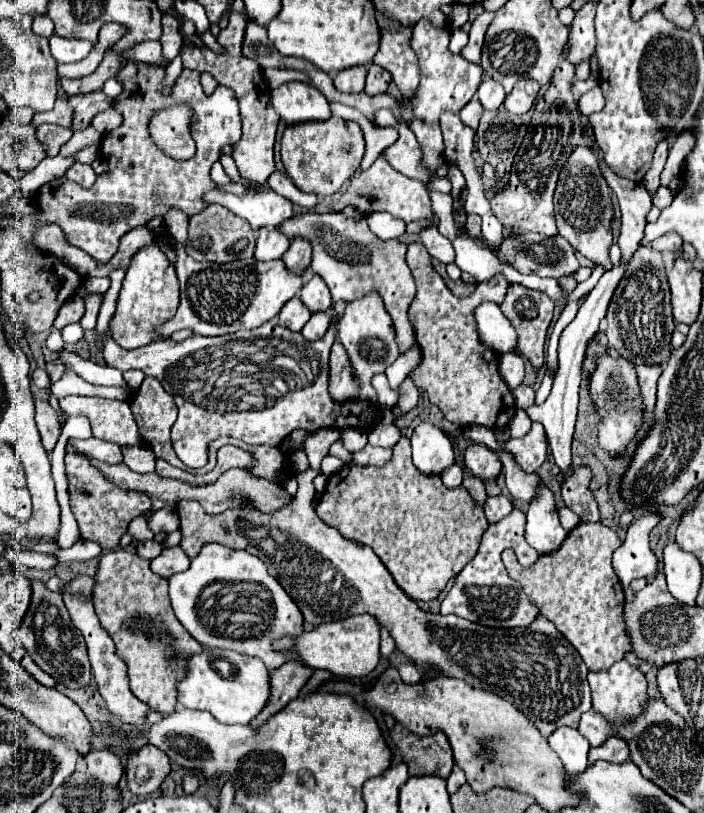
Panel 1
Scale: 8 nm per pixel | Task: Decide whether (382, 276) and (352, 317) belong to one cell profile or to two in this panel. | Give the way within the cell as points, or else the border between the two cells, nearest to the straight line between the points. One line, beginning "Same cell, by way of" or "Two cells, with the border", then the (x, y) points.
Two cells, with the border (344, 304), (360, 299), (360, 297), (368, 295), (372, 291), (380, 292), (384, 305), (396, 326), (400, 354)

